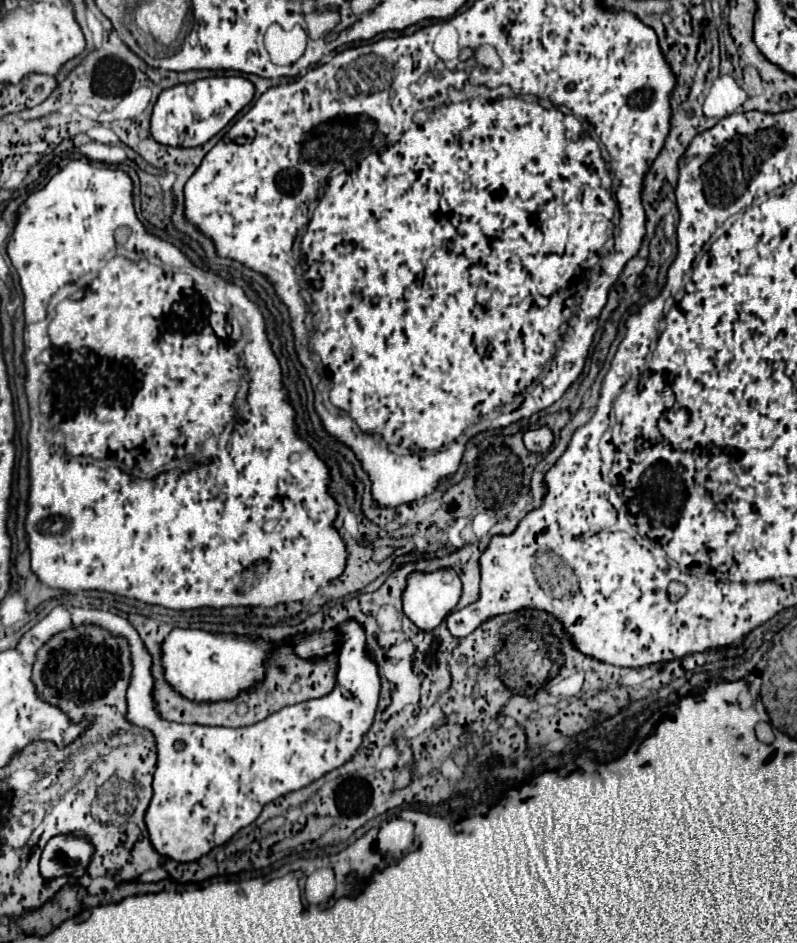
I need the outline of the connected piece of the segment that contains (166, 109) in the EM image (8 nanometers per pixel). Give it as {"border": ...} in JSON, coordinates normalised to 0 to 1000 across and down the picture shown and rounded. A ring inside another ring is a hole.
{"border":[[[269,81],[203,95],[191,117],[191,144],[208,155],[253,155],[271,144],[319,104],[319,91],[304,81]]]}

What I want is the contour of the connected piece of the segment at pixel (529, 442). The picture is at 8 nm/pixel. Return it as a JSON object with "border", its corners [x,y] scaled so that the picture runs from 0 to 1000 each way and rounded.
{"border":[[[675,452],[675,454],[668,454],[668,456],[660,456],[655,460],[655,467],[660,471],[660,475],[665,479],[685,479],[693,471],[693,456],[688,452]]]}

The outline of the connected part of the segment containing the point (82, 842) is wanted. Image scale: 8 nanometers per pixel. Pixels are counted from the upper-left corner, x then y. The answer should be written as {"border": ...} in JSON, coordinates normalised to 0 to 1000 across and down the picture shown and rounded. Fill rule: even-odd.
{"border":[[[68,887],[63,895],[53,901],[50,910],[50,925],[55,933],[93,927],[103,929],[118,899],[108,889],[90,889],[90,887]]]}

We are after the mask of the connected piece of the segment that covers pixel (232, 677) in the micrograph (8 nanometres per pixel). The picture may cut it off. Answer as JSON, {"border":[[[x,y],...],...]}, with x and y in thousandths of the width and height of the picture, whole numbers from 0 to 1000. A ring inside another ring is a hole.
{"border":[[[221,666],[211,672],[211,679],[203,685],[203,704],[208,710],[208,721],[233,740],[246,744],[286,742],[291,738],[299,738],[299,734],[304,732],[314,732],[316,725],[329,721],[329,704],[339,687],[341,683],[334,683],[329,679],[316,681],[314,677],[301,674],[279,674],[256,668]]]}

